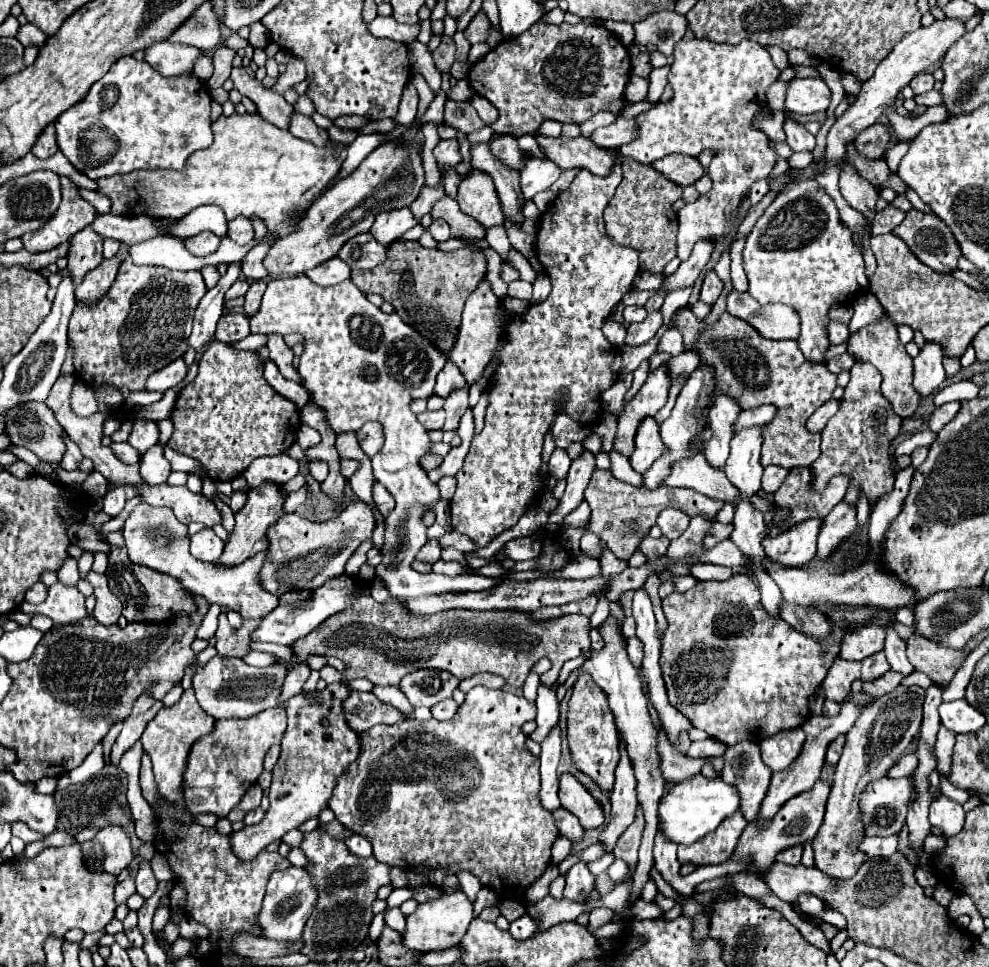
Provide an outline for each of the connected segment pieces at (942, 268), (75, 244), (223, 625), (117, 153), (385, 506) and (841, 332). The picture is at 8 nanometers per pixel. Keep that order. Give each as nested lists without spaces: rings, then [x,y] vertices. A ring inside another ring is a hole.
[[[911,209],[893,233],[907,243],[921,263],[937,273],[947,275],[957,269],[957,261],[963,253],[951,229],[939,217]]]
[[[89,225],[73,235],[71,239],[71,249],[69,249],[69,273],[73,273],[73,281],[77,285],[83,281],[85,273],[93,271],[101,261],[103,261],[103,239],[97,235]]]
[[[225,613],[219,615],[217,637],[217,651],[221,657],[243,657],[249,651],[251,643],[251,631],[259,625],[259,621],[243,621],[243,627],[239,631],[233,631]]]
[[[123,57],[113,63],[111,69],[91,87],[83,101],[55,119],[57,145],[69,163],[93,181],[117,173],[131,173],[137,169],[183,169],[193,151],[205,149],[213,143],[209,111],[209,91],[195,73],[187,71],[181,75],[163,77],[145,61]]]
[[[375,483],[373,485],[373,501],[375,501],[377,509],[381,511],[381,515],[387,515],[395,507],[393,497],[389,495],[389,491],[381,483]]]
[[[829,321],[829,341],[831,345],[839,345],[839,343],[845,343],[849,339],[849,331],[847,331],[847,325],[845,323],[839,323],[839,321]]]

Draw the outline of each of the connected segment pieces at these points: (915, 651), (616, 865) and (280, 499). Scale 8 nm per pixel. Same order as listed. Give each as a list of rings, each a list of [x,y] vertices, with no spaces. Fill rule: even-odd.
[[[911,635],[905,643],[911,665],[941,687],[949,685],[955,671],[965,661],[963,651],[953,651],[951,647],[943,647],[921,635]]]
[[[616,858],[608,868],[607,873],[615,884],[619,884],[627,873],[627,863],[623,859]]]
[[[273,483],[269,485],[261,485],[261,489],[253,489],[249,491],[247,503],[245,507],[235,515],[235,527],[229,533],[229,539],[225,543],[225,551],[219,557],[219,565],[241,565],[241,561],[257,555],[259,551],[265,549],[265,531],[279,519],[283,517],[283,503],[285,503],[285,495],[281,493],[281,489]]]

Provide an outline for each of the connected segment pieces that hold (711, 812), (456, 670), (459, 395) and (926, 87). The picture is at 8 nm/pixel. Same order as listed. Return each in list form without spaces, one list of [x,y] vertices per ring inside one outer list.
[[[695,775],[681,783],[675,783],[667,795],[663,795],[659,803],[659,831],[673,843],[691,845],[715,831],[719,823],[733,815],[739,809],[739,793],[733,785],[727,785],[721,777],[707,779],[703,775]]]
[[[357,595],[345,611],[325,619],[313,633],[297,639],[291,645],[295,653],[295,663],[307,663],[311,655],[323,657],[339,657],[347,663],[345,679],[367,679],[373,685],[399,685],[399,681],[407,675],[417,671],[419,667],[431,669],[447,669],[459,679],[473,677],[477,673],[493,673],[501,675],[509,685],[523,687],[529,671],[541,657],[549,657],[553,661],[551,669],[540,676],[540,683],[547,686],[554,684],[557,671],[561,671],[567,659],[579,657],[581,653],[589,651],[589,617],[581,615],[565,615],[553,621],[533,621],[529,613],[513,613],[511,609],[505,611],[471,611],[471,609],[451,609],[441,611],[435,615],[411,615],[403,609],[397,599],[389,599],[387,603],[367,603],[367,595]]]
[[[463,385],[461,389],[455,389],[455,393],[447,397],[443,409],[445,409],[445,413],[449,413],[449,415],[447,415],[447,421],[445,421],[443,431],[457,429],[459,419],[461,419],[461,415],[463,415],[465,409],[467,409],[467,397],[469,397],[469,385]]]
[[[919,73],[919,75],[909,83],[909,87],[913,89],[915,95],[921,95],[921,93],[931,91],[931,89],[933,89],[933,83],[935,83],[935,79],[933,79],[931,73]]]

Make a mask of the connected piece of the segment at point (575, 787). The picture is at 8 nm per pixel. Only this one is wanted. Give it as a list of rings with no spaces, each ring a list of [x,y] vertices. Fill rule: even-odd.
[[[563,775],[559,779],[559,799],[561,807],[573,813],[585,829],[597,829],[603,823],[603,811],[599,803],[573,775]]]

